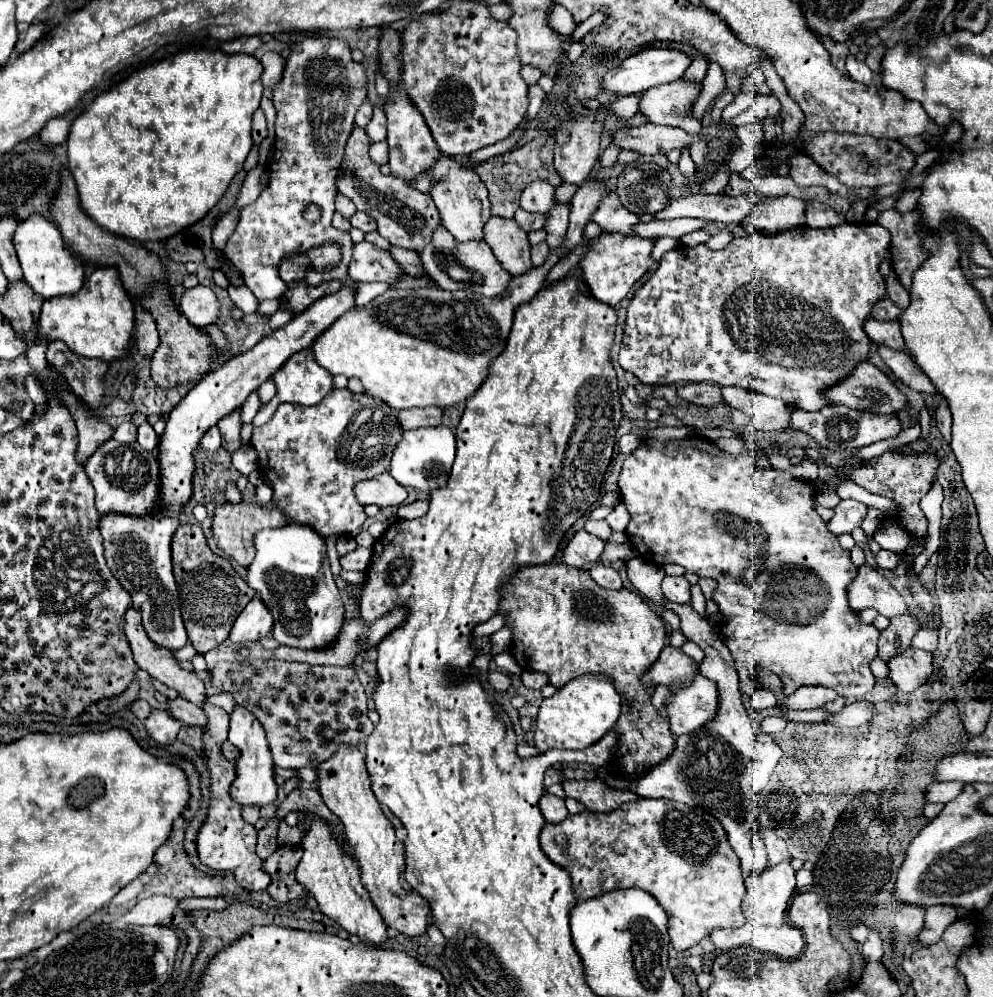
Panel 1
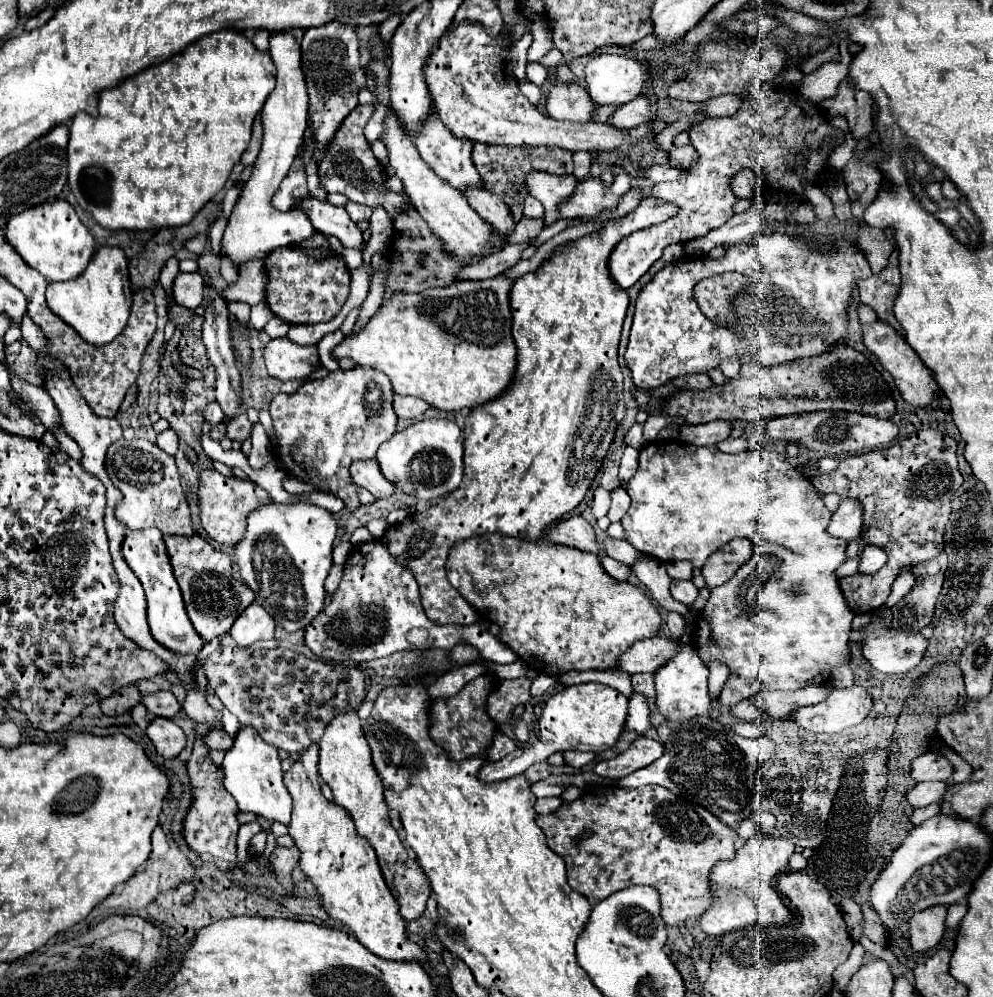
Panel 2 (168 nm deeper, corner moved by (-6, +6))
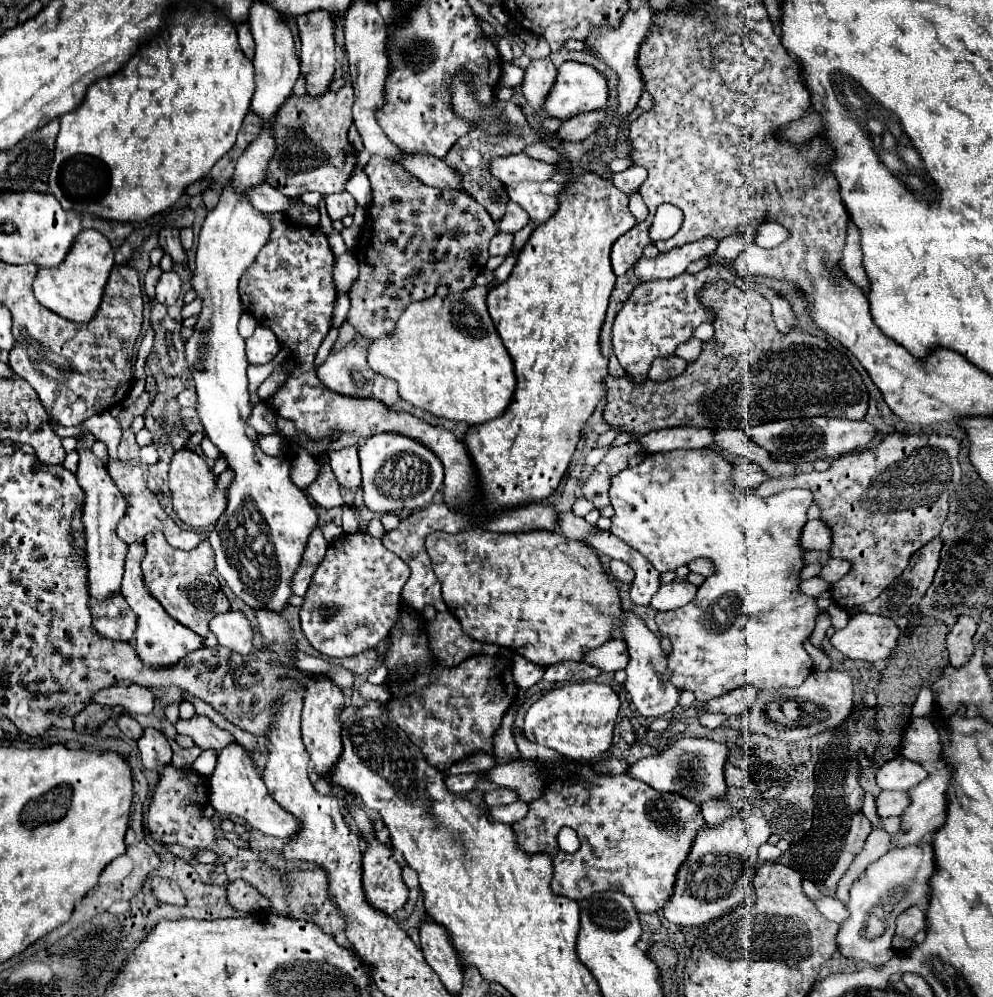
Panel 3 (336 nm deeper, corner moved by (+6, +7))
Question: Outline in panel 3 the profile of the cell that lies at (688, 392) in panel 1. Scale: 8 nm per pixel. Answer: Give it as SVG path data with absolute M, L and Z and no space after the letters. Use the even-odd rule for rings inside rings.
M668 357L668 359L656 359L650 367L650 373L648 373L648 379L650 381L668 381L668 379L674 379L678 375L682 375L686 371L686 365L688 361L680 359L680 357Z

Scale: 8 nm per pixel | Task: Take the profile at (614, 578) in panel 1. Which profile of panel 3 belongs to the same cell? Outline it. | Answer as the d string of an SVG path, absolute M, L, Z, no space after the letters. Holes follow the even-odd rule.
M616 559L610 561L610 573L614 575L614 579L620 579L624 583L632 583L632 579L634 579L632 567L626 565L626 563L622 563L622 561L616 561Z

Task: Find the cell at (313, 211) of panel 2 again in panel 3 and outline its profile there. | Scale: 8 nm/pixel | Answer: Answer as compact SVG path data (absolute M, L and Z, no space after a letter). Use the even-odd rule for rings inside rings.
M262 183L254 189L250 189L248 191L248 201L256 209L260 209L264 213L270 213L270 215L274 215L274 213L286 215L290 209L294 209L298 205L292 197L286 197L286 195L278 193L278 189L272 189L272 185L268 185L268 183Z

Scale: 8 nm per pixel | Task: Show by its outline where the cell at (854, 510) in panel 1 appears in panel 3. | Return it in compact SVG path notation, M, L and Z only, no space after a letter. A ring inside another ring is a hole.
M822 519L808 521L802 531L801 546L804 549L804 563L820 563L815 557L818 552L826 552L830 549L830 529L822 525Z

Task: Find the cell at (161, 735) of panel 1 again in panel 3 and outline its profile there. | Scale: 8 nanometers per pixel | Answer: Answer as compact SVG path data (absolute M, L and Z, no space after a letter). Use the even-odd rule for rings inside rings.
M154 727L144 729L142 737L138 739L138 749L140 749L142 765L146 769L164 767L172 759L172 749L166 735Z

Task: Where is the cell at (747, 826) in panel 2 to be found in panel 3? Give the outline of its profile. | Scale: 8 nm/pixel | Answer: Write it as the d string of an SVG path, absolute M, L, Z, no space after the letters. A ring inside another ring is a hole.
M706 801L702 805L702 815L704 815L704 821L708 825L720 825L726 817L730 817L728 813L728 801Z

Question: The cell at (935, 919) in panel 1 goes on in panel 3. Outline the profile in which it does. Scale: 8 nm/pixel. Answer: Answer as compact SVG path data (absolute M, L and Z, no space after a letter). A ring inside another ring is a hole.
M920 907L906 909L896 921L896 933L902 939L914 939L926 927L926 913Z

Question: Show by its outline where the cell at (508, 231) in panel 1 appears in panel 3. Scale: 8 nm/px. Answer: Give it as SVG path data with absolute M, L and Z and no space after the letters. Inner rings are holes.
M406 155L404 167L426 185L434 185L438 189L462 189L458 173L454 173L454 169L450 169L444 161L438 161L436 157Z

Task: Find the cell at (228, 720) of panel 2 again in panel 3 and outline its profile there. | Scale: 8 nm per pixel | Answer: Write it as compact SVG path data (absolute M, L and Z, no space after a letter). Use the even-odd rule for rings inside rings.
M202 751L202 755L192 763L192 769L200 775L210 775L214 771L214 763L216 763L216 755L218 753L210 753L210 751Z

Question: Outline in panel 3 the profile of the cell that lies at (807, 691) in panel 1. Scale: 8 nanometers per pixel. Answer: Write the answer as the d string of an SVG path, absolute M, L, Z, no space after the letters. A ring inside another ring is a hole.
M752 685L746 687L738 687L718 699L708 701L704 707L706 711L712 713L726 713L726 715L742 715L746 709L750 709L750 705L754 705L754 701L758 699L758 689Z

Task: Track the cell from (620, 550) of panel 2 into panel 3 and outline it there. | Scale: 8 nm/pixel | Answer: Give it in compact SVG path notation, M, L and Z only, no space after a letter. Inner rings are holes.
M560 513L558 515L558 527L568 539L574 539L574 541L586 541L586 537L590 533L600 531L596 525L586 523L586 519L576 517L574 513Z

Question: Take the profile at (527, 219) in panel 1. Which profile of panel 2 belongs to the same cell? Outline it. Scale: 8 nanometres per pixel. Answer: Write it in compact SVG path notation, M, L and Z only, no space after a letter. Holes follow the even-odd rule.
M522 218L514 226L514 232L506 238L506 242L508 244L526 244L532 238L536 238L542 228L544 228L544 220L542 218Z

